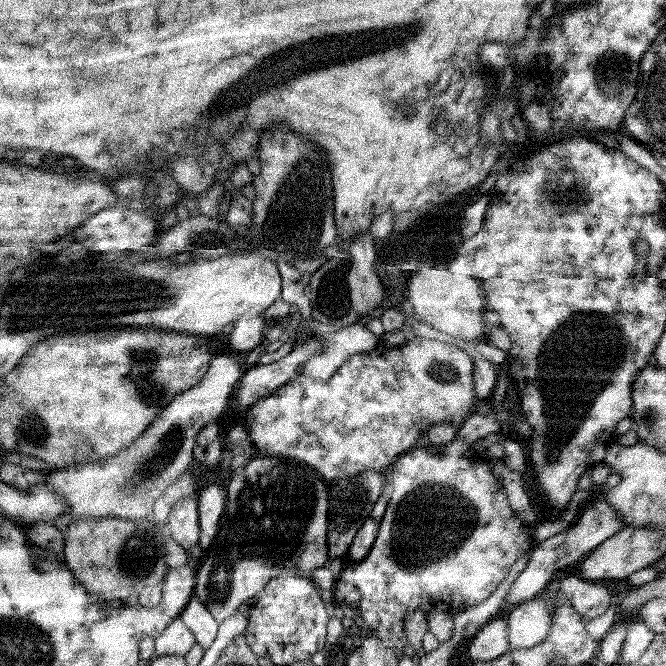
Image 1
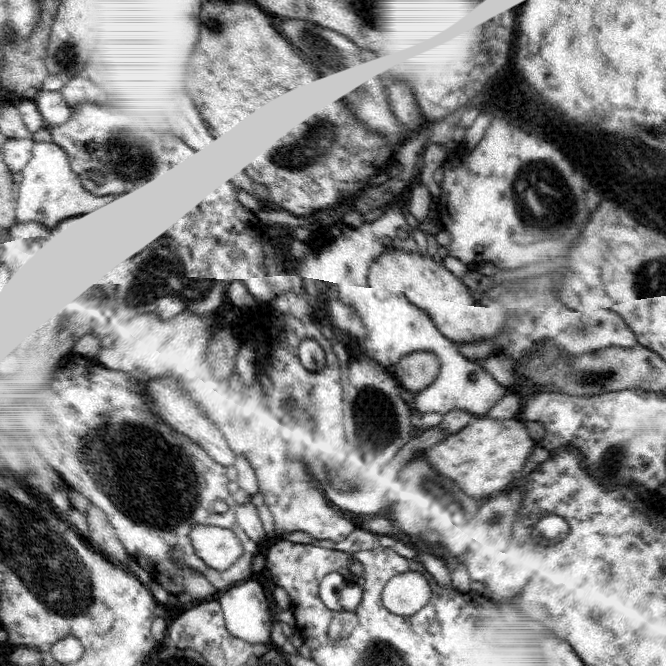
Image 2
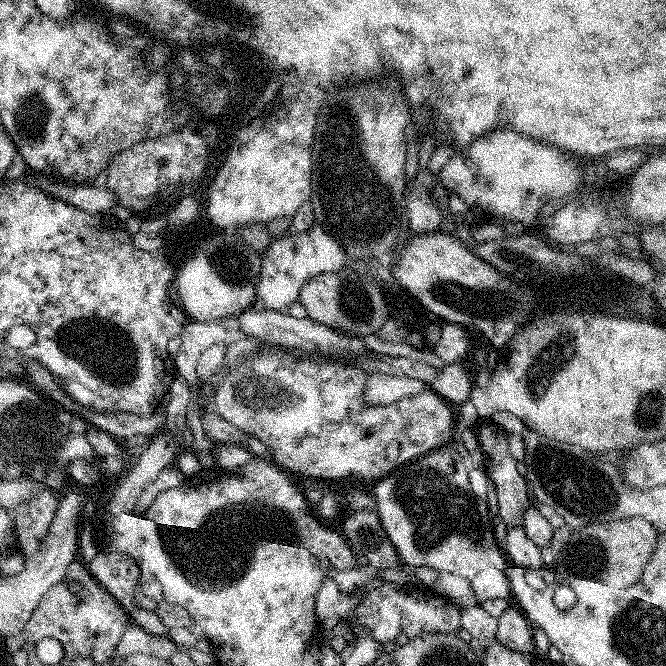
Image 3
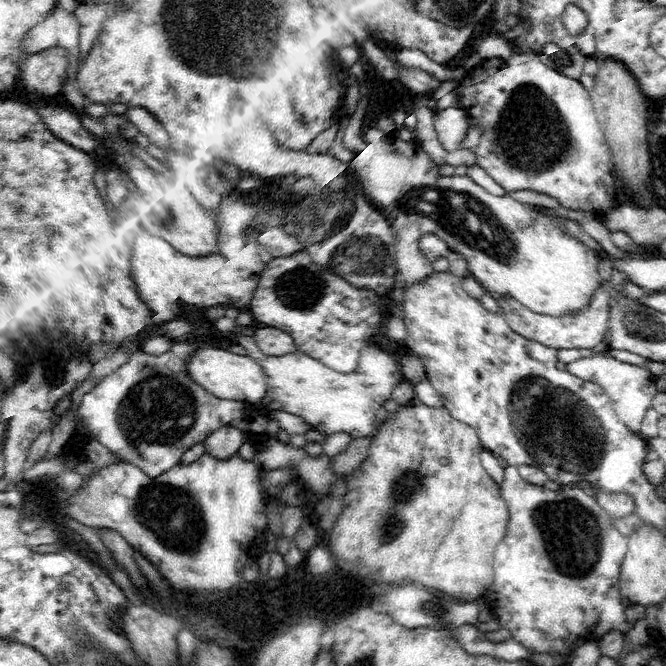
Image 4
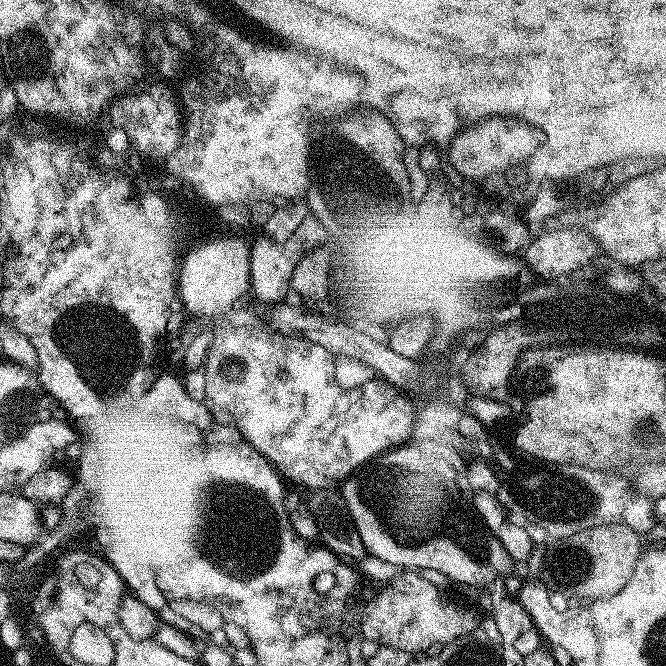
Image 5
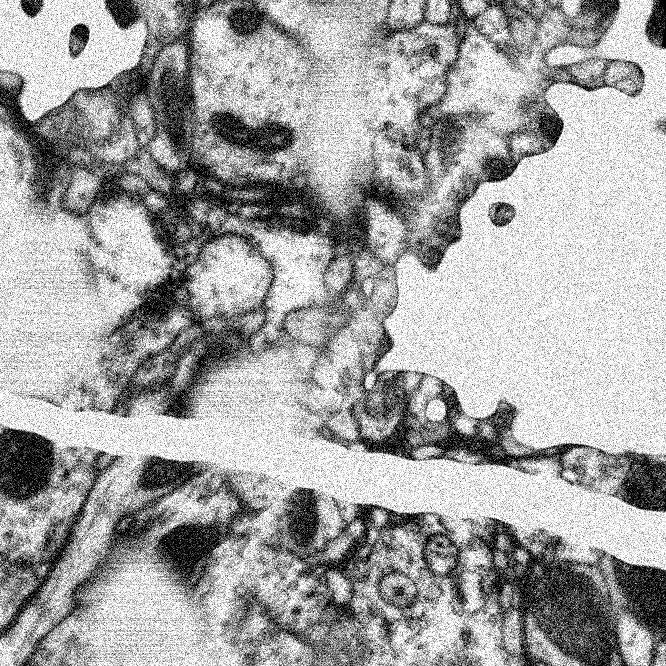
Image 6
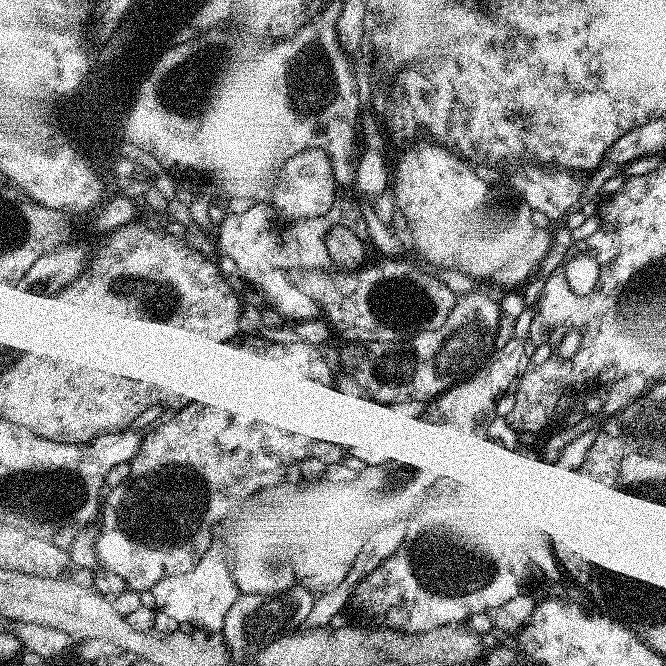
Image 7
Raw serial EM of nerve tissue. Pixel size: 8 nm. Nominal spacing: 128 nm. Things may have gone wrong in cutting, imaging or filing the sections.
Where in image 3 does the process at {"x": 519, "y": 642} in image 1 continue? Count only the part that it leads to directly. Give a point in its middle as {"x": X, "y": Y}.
{"x": 134, "y": 640}

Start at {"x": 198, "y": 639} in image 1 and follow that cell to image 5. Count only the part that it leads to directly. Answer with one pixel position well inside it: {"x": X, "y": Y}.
{"x": 511, "y": 618}

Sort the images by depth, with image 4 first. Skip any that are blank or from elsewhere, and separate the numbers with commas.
4, 7, 2, 6, 3, 5, 1

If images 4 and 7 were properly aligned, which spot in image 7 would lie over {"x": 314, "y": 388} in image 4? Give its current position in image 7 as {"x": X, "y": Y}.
{"x": 279, "y": 241}

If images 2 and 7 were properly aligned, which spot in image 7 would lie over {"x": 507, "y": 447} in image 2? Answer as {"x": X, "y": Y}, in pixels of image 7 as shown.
{"x": 421, "y": 162}

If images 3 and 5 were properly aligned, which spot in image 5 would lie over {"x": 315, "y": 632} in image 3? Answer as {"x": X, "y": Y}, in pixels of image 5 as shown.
{"x": 344, "y": 636}

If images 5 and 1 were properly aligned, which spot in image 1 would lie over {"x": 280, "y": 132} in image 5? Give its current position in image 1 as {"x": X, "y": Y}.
{"x": 370, "y": 137}

